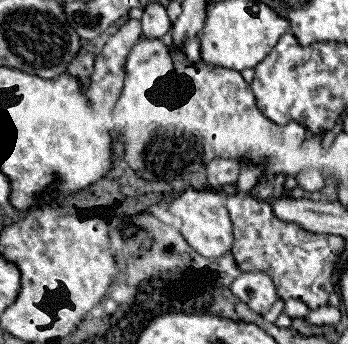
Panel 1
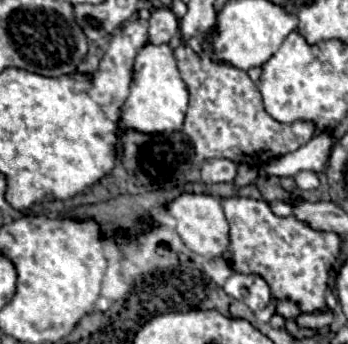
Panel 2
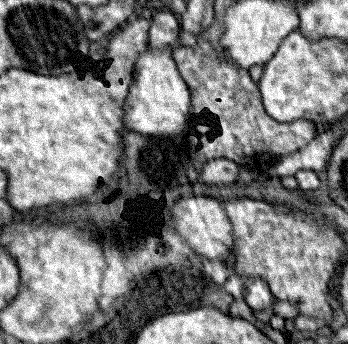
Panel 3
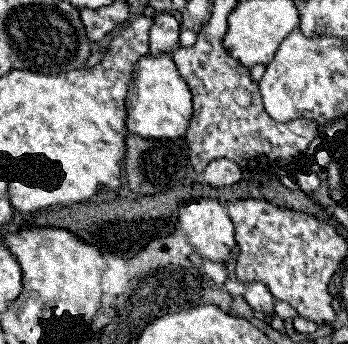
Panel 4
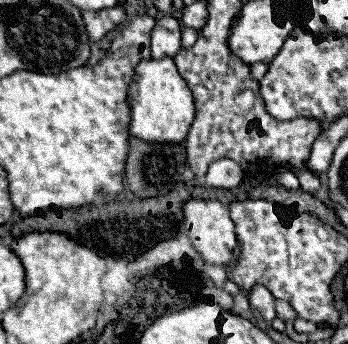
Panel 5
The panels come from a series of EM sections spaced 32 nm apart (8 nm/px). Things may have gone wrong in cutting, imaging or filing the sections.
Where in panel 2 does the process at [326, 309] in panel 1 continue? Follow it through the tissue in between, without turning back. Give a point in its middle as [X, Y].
[317, 319]

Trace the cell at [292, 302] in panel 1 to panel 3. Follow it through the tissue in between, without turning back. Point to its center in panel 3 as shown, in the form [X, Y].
[285, 310]

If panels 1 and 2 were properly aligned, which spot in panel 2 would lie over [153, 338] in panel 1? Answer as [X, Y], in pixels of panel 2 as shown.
[147, 337]

